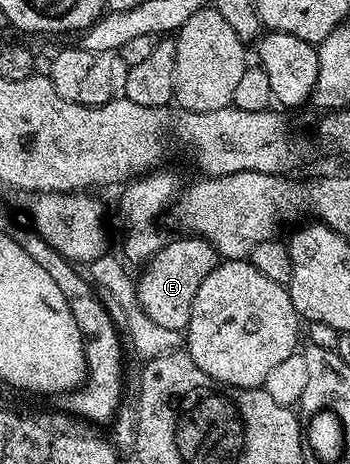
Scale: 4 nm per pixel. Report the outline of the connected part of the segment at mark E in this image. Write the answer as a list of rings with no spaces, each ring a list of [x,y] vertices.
[[[203,236],[181,237],[183,240],[170,239],[163,243],[162,249],[152,259],[147,260],[141,269],[142,277],[137,277],[136,289],[138,304],[160,326],[168,330],[182,332],[192,318],[192,302],[196,302],[196,290],[200,290],[200,282],[212,274],[214,267],[220,263],[220,257]]]

